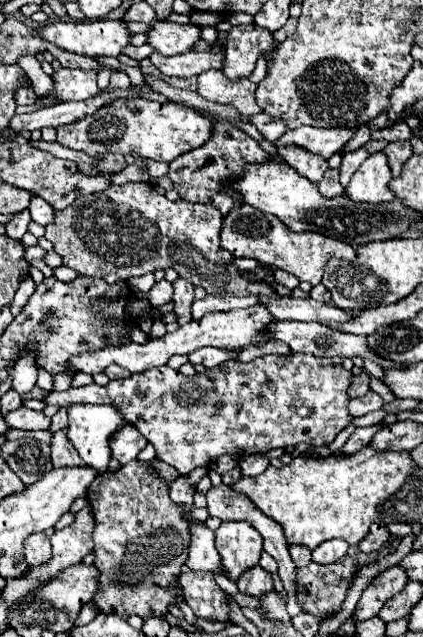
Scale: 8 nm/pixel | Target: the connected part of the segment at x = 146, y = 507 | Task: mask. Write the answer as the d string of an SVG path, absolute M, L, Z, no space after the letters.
M132 461L118 471L100 473L88 487L86 499L96 519L96 527L92 533L94 567L100 569L100 587L90 603L100 613L114 613L122 619L128 619L130 615L140 615L142 619L164 617L168 613L168 605L176 605L176 599L182 597L178 577L182 575L180 567L186 563L190 543L190 521L182 519L184 511L170 499L168 485L160 481L160 477L148 463Z

